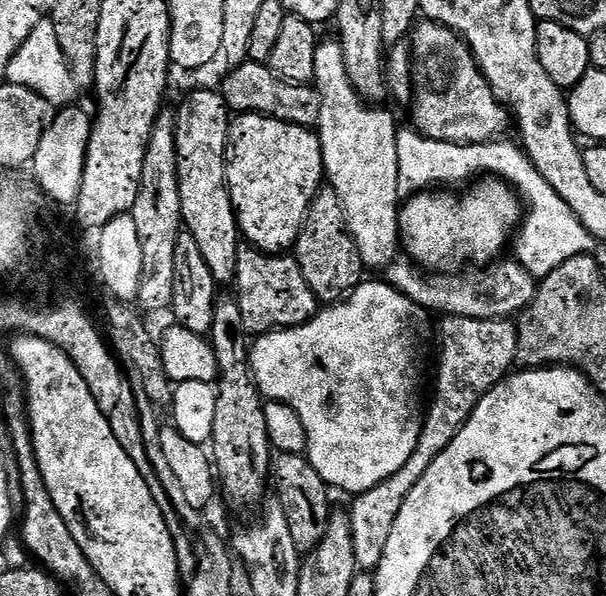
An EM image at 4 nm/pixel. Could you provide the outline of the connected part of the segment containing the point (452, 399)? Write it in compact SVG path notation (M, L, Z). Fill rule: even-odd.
M444 315L439 321L439 369L435 372L435 397L431 400L431 408L429 404L426 409L417 450L413 458L409 458L409 462L397 470L397 474L373 486L373 490L358 493L354 497L355 505L349 508L355 563L363 570L379 567L385 554L385 542L389 542L389 534L393 534L393 522L397 522L397 514L401 514L401 506L405 506L409 490L421 482L425 470L433 466L437 454L441 454L445 446L457 438L473 410L477 410L481 398L507 379L516 367L519 329L510 319L477 321Z

